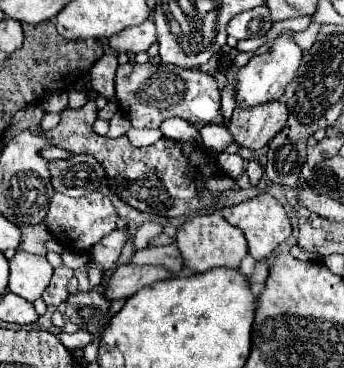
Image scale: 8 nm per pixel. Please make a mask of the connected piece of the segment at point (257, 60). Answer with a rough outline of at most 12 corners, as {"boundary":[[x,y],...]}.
{"boundary":[[280,34],[270,52],[220,72],[236,106],[252,108],[284,94],[302,60]]}

